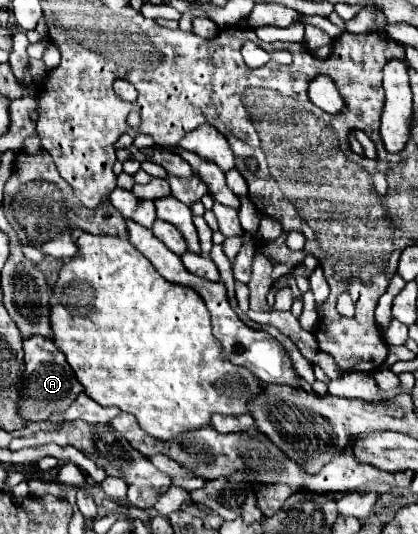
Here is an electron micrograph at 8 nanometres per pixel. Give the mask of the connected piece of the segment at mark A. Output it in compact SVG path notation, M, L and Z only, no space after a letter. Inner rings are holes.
M44 336L26 338L24 362L26 362L26 374L24 374L24 388L20 398L20 416L24 416L26 420L44 420L54 412L64 412L84 390L82 384L78 384L78 380L74 378L72 368L64 362L62 352L56 348L52 338L44 338Z

